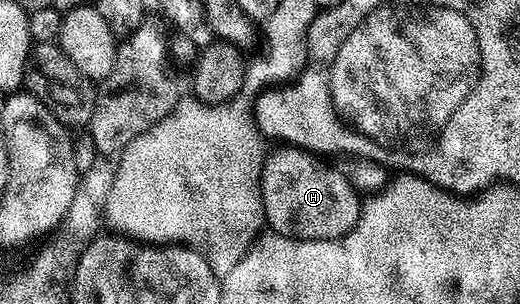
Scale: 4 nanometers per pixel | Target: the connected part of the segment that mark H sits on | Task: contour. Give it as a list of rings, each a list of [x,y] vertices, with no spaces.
[[[289,144],[279,147],[267,153],[259,180],[265,225],[275,234],[304,241],[344,237],[358,219],[359,191],[318,154]]]

